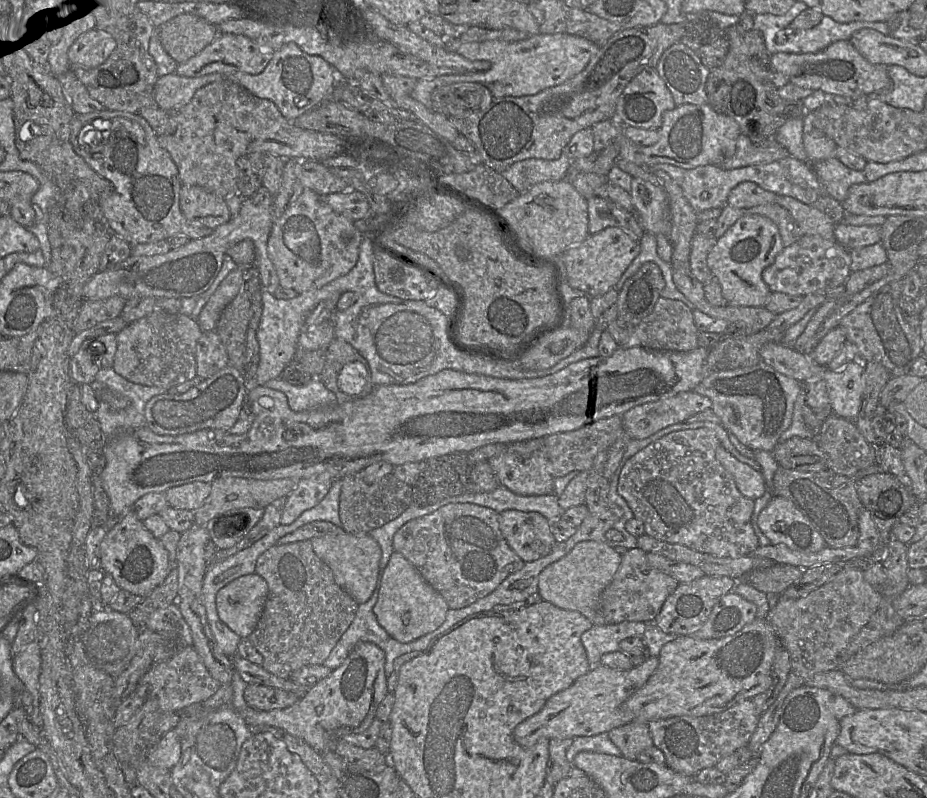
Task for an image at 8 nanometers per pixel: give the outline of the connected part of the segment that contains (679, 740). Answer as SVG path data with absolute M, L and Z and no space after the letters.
M745 699L722 712L706 716L683 715L650 721L648 728L654 746L665 755L666 765L681 774L696 776L700 770L716 766L722 758L747 746L759 719L753 701Z

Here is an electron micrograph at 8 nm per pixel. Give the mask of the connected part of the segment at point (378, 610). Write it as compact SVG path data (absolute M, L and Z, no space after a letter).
M393 551L385 567L373 613L378 624L395 640L412 642L438 629L445 621L448 604L402 554Z

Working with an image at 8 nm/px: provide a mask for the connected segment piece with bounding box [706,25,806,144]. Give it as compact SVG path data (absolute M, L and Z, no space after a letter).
M736 25L725 32L725 37L729 41L729 51L724 63L712 69L708 76L708 103L716 112L733 118L740 127L740 133L753 143L771 142L786 120L806 114L803 100L788 100L779 95L773 83L776 72L771 67L771 55L761 32L755 29L743 31Z

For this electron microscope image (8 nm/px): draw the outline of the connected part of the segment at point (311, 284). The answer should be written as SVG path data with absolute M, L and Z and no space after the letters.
M310 189L293 202L278 219L272 223L267 240L267 253L278 279L279 286L295 290L298 294L321 288L332 280L347 274L357 263L359 246L364 238L363 233L355 228L354 221L336 213L321 197Z

